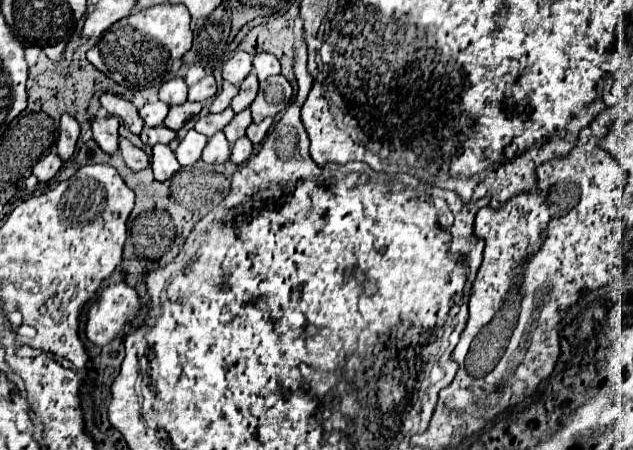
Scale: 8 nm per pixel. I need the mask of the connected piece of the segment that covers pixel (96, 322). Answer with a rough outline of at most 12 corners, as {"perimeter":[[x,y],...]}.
{"perimeter":[[114,284],[86,310],[86,338],[106,346],[142,310],[134,288]]}

